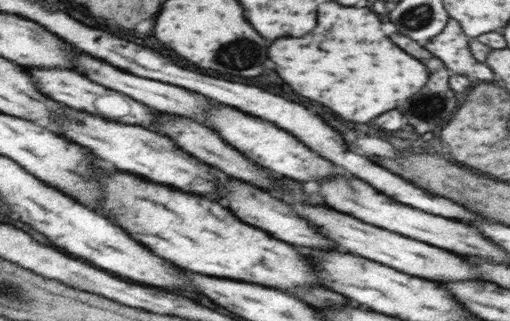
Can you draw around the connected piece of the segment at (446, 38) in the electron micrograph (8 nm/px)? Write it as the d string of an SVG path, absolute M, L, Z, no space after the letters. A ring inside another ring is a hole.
M455 20L447 24L447 32L443 32L439 40L431 40L431 44L425 44L425 48L431 48L431 52L435 52L435 56L439 56L439 60L459 76L467 76L469 80L493 80L493 72L485 64L477 64L471 56L467 36L461 32Z

